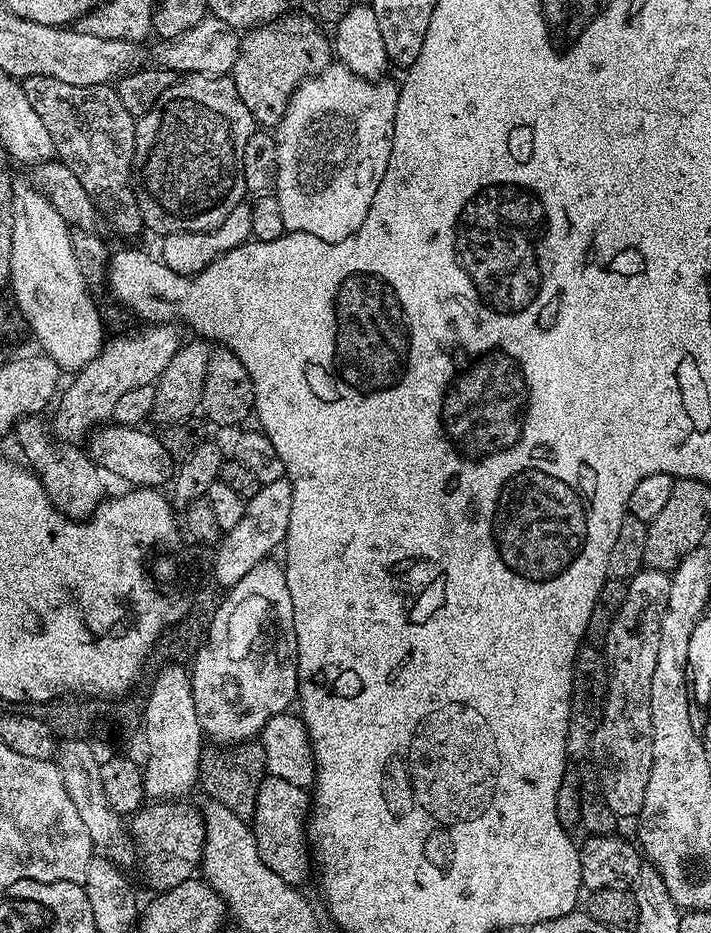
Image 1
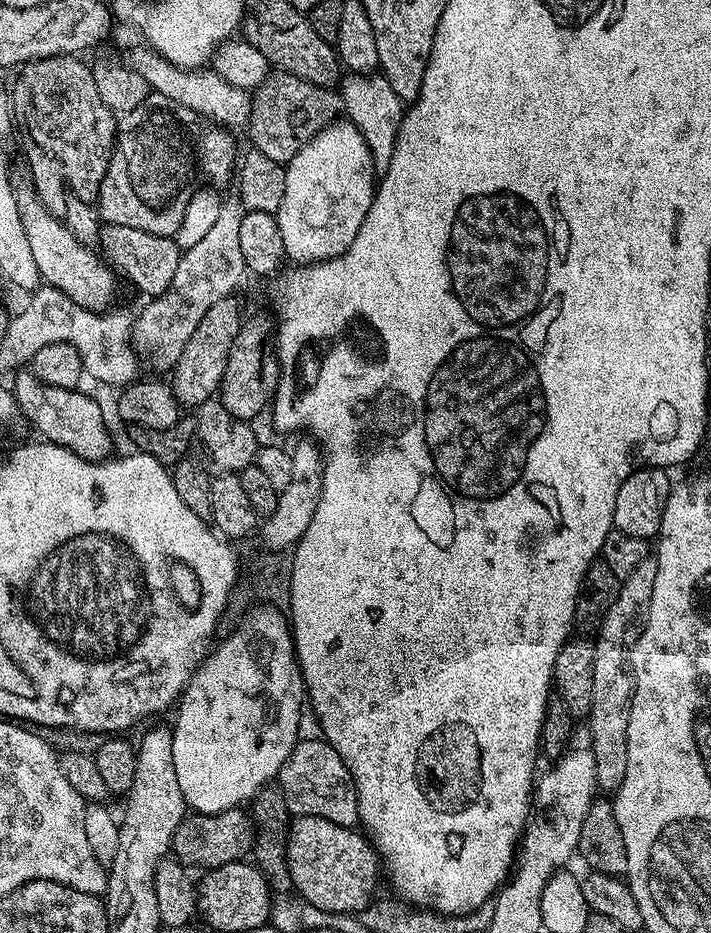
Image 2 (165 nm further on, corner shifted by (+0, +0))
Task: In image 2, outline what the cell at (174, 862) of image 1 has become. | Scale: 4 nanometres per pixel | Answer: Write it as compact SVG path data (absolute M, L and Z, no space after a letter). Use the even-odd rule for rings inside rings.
M243 807L231 808L213 816L188 814L174 834L171 855L181 864L193 869L207 870L226 866L235 860L245 859L253 851L256 833L251 815Z

